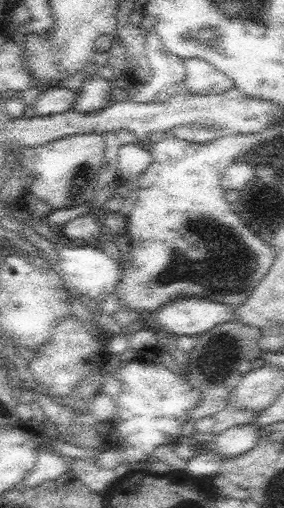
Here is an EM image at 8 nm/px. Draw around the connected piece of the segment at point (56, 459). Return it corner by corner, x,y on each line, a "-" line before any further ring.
38,452
38,460
32,468
32,474
28,474
22,484
24,488
22,490
28,490
28,488
36,488
44,482
50,482
50,480
56,480
60,476
72,476
72,460
70,458
62,458
60,454
50,454
50,452

